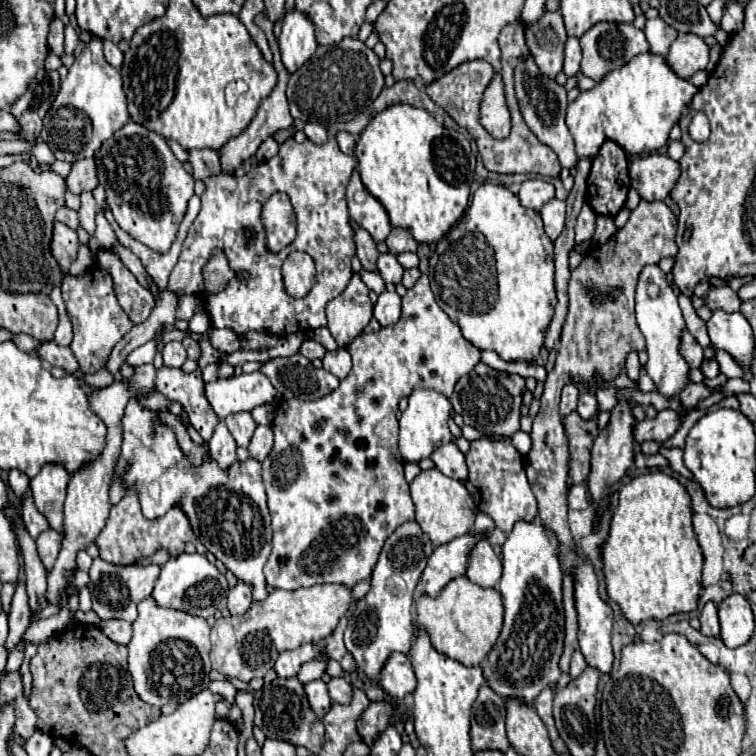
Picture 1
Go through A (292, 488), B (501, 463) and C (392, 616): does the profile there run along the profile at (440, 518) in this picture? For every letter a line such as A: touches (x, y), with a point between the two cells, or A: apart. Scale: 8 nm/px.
A: touches (412, 501)
B: touches (470, 495)
C: touches (425, 533)

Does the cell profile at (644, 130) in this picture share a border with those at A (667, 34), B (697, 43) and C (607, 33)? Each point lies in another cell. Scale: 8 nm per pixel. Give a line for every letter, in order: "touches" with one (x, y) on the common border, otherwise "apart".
A: touches (657, 53)
B: touches (674, 70)
C: touches (623, 65)

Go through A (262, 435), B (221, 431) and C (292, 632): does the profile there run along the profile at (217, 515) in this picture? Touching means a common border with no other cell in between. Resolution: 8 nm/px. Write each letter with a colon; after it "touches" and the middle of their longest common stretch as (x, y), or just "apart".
A: touches (255, 459)
B: touches (220, 466)
C: touches (261, 600)

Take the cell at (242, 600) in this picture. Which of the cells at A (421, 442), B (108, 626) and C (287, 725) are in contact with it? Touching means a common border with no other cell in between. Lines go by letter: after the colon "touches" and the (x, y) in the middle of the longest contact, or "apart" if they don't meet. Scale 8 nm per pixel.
A: apart
B: apart
C: apart

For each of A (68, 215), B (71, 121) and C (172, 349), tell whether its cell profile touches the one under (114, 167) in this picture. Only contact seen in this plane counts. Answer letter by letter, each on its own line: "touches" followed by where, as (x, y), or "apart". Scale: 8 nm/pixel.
A: apart
B: touches (111, 137)
C: apart

